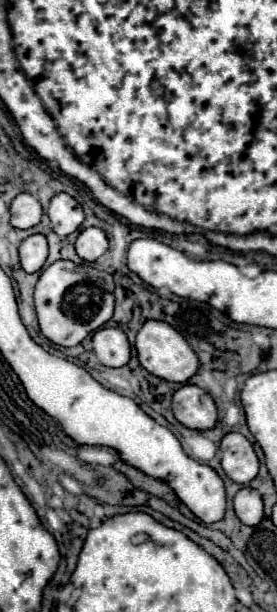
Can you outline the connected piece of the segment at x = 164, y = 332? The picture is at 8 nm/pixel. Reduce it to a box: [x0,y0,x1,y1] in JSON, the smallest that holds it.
[136,320,198,384]

